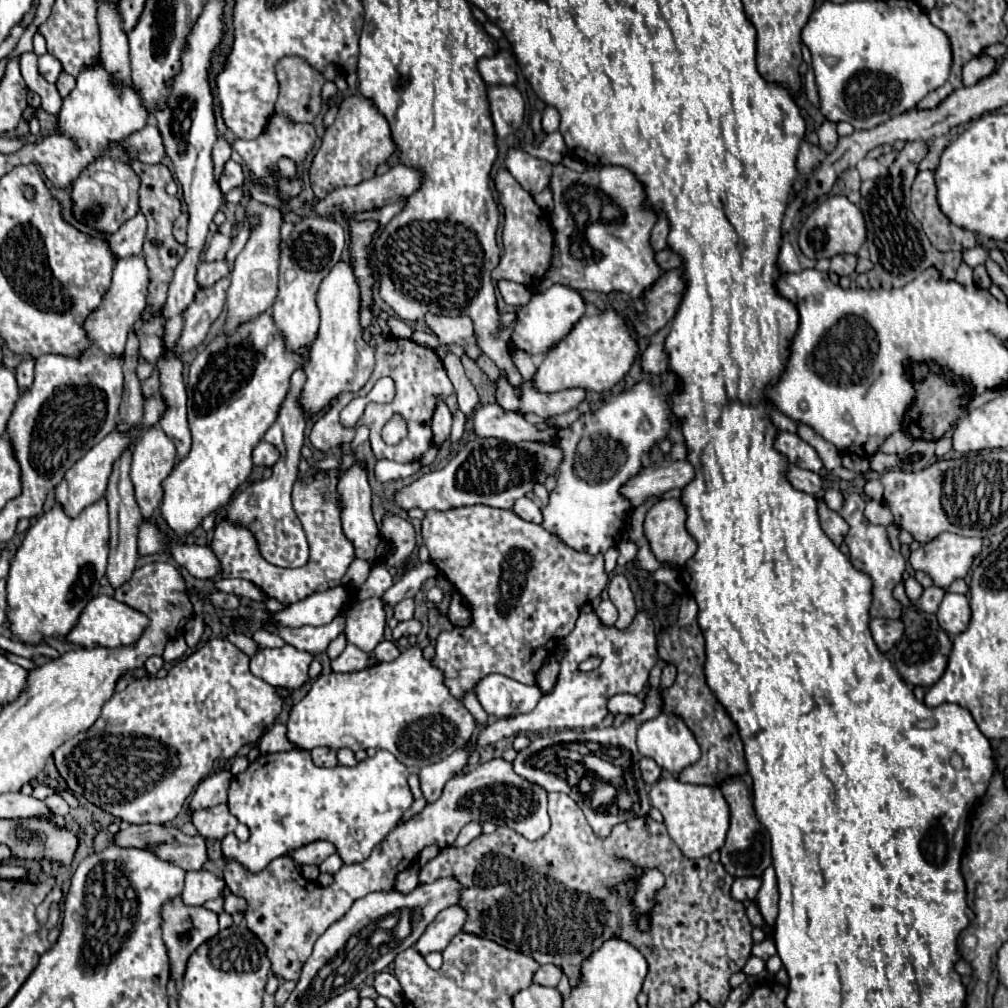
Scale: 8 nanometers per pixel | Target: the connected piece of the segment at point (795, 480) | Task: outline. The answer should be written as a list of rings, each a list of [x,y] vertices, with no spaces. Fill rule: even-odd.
[[[790,465],[788,479],[798,491],[804,491],[810,495],[818,495],[822,491],[822,477],[814,471],[806,471],[806,469],[798,469],[796,465]]]

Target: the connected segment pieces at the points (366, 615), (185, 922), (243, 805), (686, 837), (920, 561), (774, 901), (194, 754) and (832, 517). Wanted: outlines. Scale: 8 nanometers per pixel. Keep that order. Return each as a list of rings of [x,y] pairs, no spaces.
[[[372,597],[358,603],[346,615],[346,641],[362,651],[372,651],[384,639],[384,619],[386,613],[380,599]]]
[[[172,897],[170,901],[166,901],[166,905],[162,905],[162,941],[168,949],[168,959],[170,959],[170,977],[174,981],[182,979],[184,969],[186,969],[186,961],[188,957],[210,937],[214,937],[218,933],[218,915],[208,911],[206,907],[192,907],[192,905],[184,905],[182,897]]]
[[[304,749],[260,755],[244,773],[233,776],[228,795],[229,811],[250,829],[250,839],[242,843],[236,835],[226,835],[222,839],[222,851],[226,859],[236,855],[236,859],[252,873],[262,871],[272,859],[292,853],[294,849],[318,839],[334,843],[344,863],[360,863],[390,833],[390,829],[398,827],[402,813],[414,801],[408,787],[408,769],[386,751],[378,751],[374,757],[368,757],[354,767],[336,765],[332,769],[316,767],[310,753]]]
[[[660,779],[650,791],[652,807],[656,807],[668,829],[670,839],[678,845],[684,857],[698,859],[718,851],[724,845],[726,831],[730,827],[730,811],[724,795],[718,787],[680,783],[678,779]]]
[[[940,533],[934,541],[928,541],[910,553],[910,565],[912,569],[926,571],[936,587],[948,589],[954,579],[964,579],[968,575],[980,549],[982,539]]]
[[[768,867],[762,875],[762,887],[758,891],[756,903],[760,905],[766,925],[772,929],[778,915],[778,887],[776,887],[776,873],[772,867]]]
[[[210,639],[190,657],[178,661],[164,679],[136,679],[106,701],[98,721],[88,731],[78,733],[54,751],[58,773],[66,779],[70,791],[82,793],[122,821],[134,825],[172,821],[196,785],[208,777],[216,757],[236,757],[244,745],[256,743],[282,711],[282,699],[274,687],[254,677],[248,663],[250,659],[228,639]]]
[[[824,501],[818,503],[818,513],[820,513],[822,529],[824,529],[826,535],[832,539],[832,543],[840,547],[840,543],[844,541],[844,535],[848,533],[848,523],[846,523],[836,511],[830,511]]]

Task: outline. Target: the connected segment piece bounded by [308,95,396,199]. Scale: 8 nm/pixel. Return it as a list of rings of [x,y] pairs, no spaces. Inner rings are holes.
[[[362,95],[346,97],[338,107],[334,123],[326,129],[326,133],[322,137],[322,145],[316,151],[316,155],[310,163],[310,169],[308,169],[308,177],[310,177],[310,185],[314,189],[314,195],[318,199],[324,199],[336,187],[358,185],[364,179],[374,177],[376,167],[380,163],[384,163],[394,151],[396,151],[396,147],[390,137],[388,121],[378,113],[378,109],[372,105],[372,101],[364,99]]]

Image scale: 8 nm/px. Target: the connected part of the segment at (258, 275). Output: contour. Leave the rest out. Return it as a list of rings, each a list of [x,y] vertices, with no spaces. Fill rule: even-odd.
[[[250,199],[248,207],[246,207],[246,217],[252,217],[254,213],[260,215],[260,225],[256,229],[252,229],[252,235],[250,235],[246,247],[236,257],[234,269],[230,273],[232,283],[226,291],[228,317],[226,317],[224,333],[228,337],[230,337],[230,333],[234,333],[234,329],[238,329],[238,325],[252,321],[254,317],[266,313],[274,305],[274,299],[278,293],[278,257],[280,257],[278,243],[280,243],[282,213],[280,213],[280,209],[268,209],[266,205]]]

